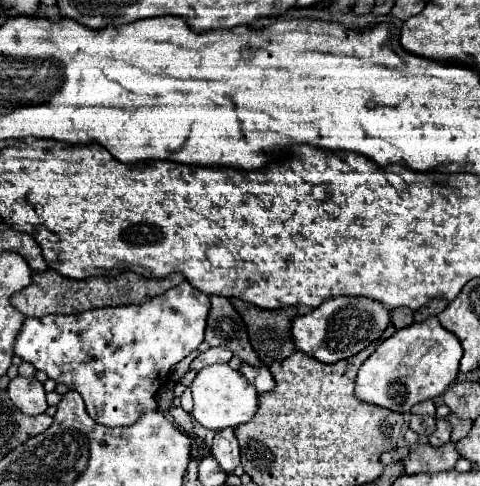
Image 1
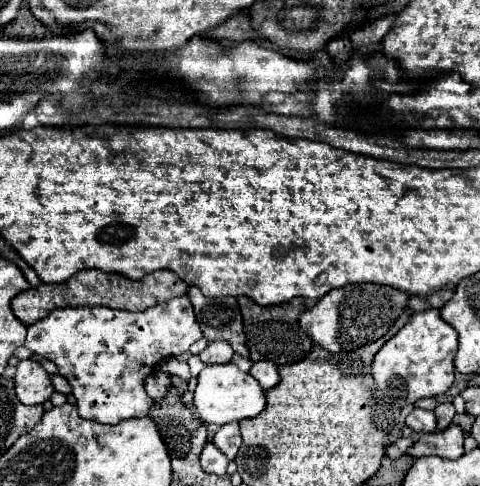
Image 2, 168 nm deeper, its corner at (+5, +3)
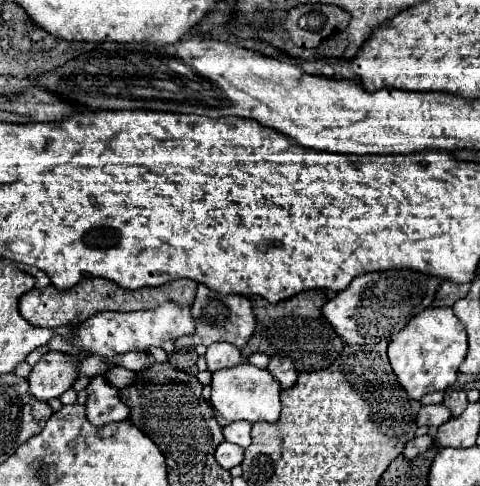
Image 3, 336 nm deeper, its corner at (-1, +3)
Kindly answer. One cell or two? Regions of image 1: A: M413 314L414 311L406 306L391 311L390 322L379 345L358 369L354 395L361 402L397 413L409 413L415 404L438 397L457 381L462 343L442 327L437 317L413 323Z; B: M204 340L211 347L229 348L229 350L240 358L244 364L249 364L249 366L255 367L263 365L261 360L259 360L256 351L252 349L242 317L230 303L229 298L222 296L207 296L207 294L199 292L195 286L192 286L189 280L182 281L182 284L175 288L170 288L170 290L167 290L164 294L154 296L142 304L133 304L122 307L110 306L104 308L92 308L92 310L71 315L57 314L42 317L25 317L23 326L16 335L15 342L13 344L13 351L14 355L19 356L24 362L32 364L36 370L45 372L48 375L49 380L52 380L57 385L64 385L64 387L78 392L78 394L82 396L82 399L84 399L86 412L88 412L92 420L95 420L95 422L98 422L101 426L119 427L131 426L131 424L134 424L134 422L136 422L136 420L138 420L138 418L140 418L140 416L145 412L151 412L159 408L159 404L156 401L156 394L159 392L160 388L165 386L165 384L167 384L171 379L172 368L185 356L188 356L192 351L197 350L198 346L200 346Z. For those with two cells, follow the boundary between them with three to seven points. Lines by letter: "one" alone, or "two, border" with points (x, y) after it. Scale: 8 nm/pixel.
A: two, border (412, 323), (396, 329), (388, 337), (381, 340)
B: two, border (210, 297), (209, 313), (204, 328), (205, 339)

